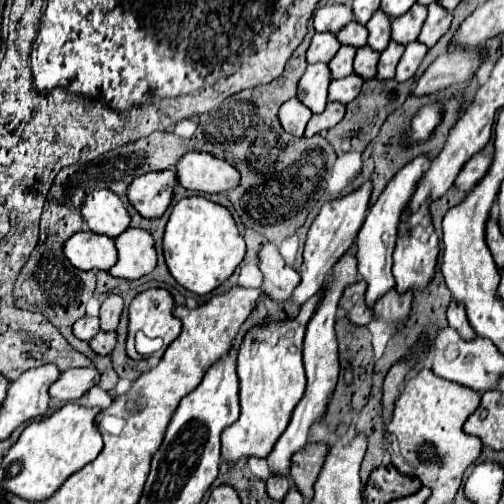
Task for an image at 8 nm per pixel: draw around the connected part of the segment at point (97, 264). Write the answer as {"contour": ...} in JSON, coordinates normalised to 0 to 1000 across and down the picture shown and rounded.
{"contour":[[[157,458],[125,482],[125,506],[149,534],[212,538],[228,526],[228,478],[181,458]]]}

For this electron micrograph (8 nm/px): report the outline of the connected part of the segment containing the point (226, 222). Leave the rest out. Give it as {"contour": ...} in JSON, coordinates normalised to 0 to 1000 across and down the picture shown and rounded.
{"contour":[[[371,391],[343,411],[323,462],[323,510],[335,542],[359,569],[387,585],[419,581],[458,550],[482,506],[486,478],[446,411],[407,391]]]}

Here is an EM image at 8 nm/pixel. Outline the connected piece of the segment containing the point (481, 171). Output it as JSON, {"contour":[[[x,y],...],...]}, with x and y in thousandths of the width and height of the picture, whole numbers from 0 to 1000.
{"contour":[[[950,300],[935,319],[923,323],[919,339],[907,347],[903,371],[931,383],[954,359],[954,351],[966,347],[966,335],[974,331],[974,319],[978,319],[978,308],[970,308],[962,300]]]}

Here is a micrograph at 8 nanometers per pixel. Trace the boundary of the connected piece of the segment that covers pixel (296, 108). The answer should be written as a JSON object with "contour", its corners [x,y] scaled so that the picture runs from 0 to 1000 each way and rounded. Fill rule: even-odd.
{"contour":[[[589,192],[573,196],[554,216],[554,244],[558,244],[562,260],[569,260],[585,272],[601,272],[601,260],[605,260],[605,248],[613,236],[617,236],[617,224],[609,224],[609,216],[601,216],[601,208],[593,208]]]}

